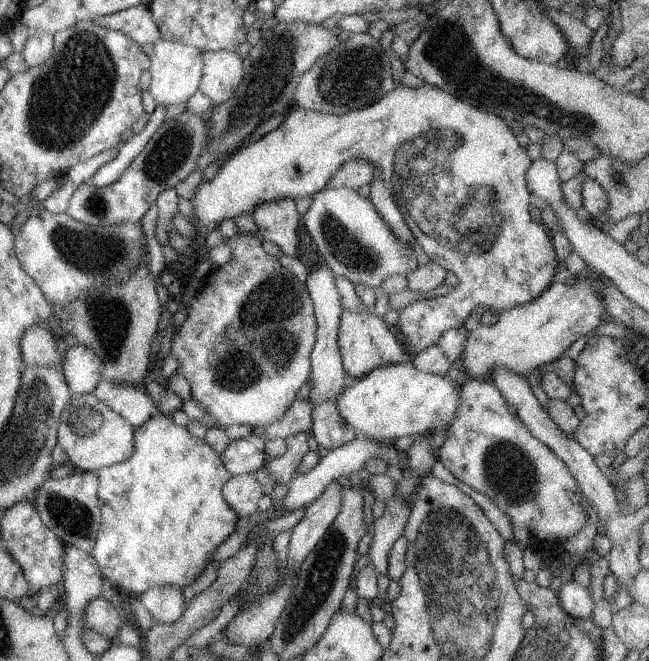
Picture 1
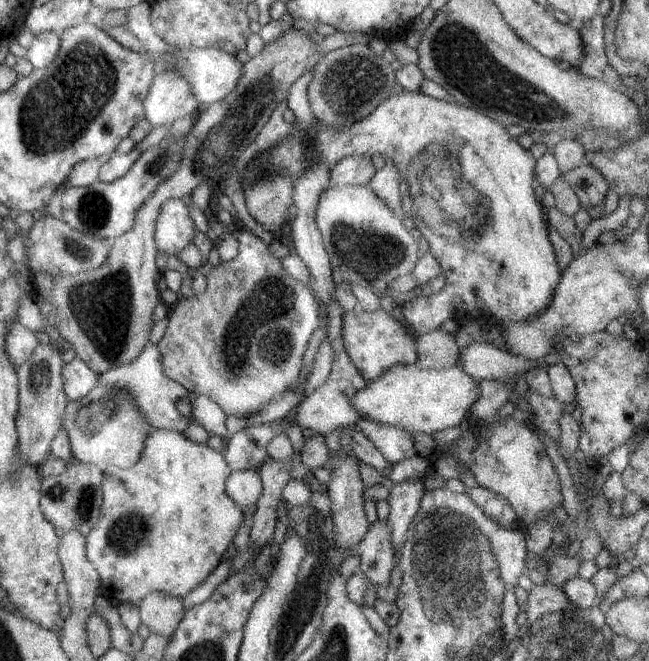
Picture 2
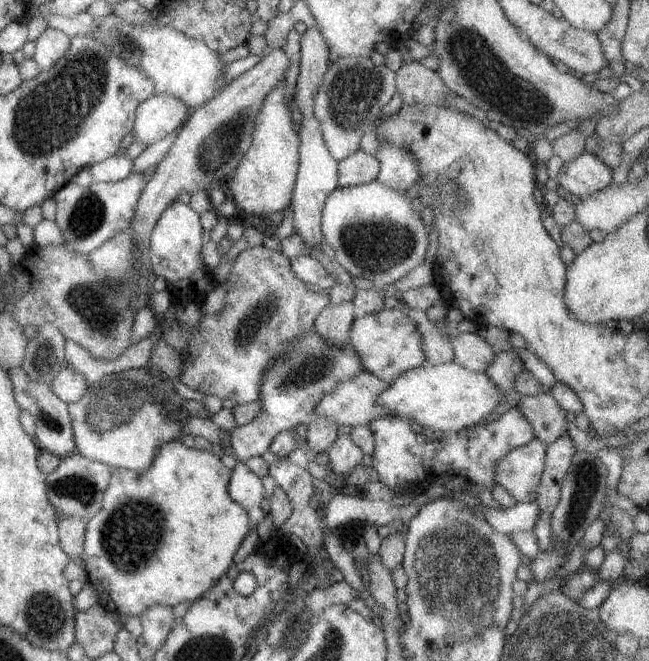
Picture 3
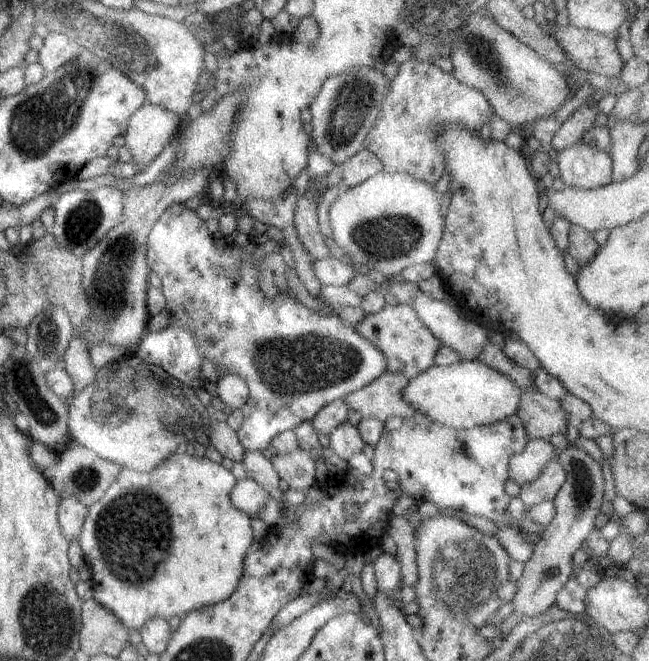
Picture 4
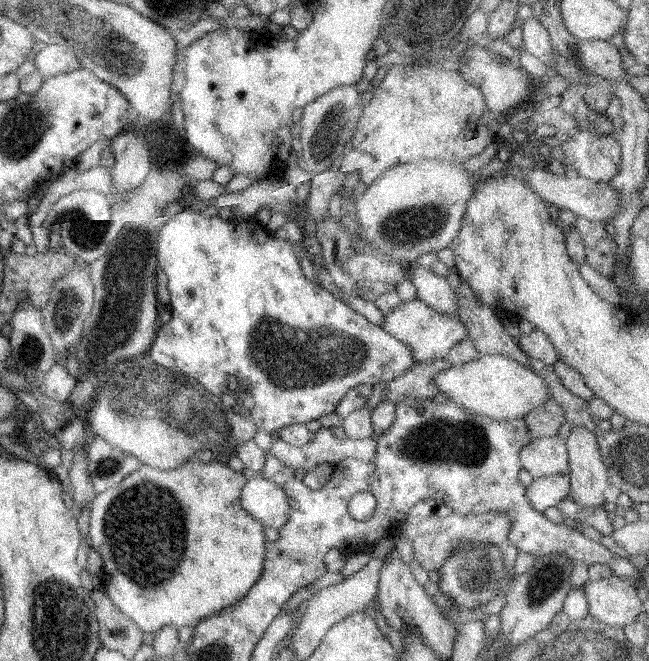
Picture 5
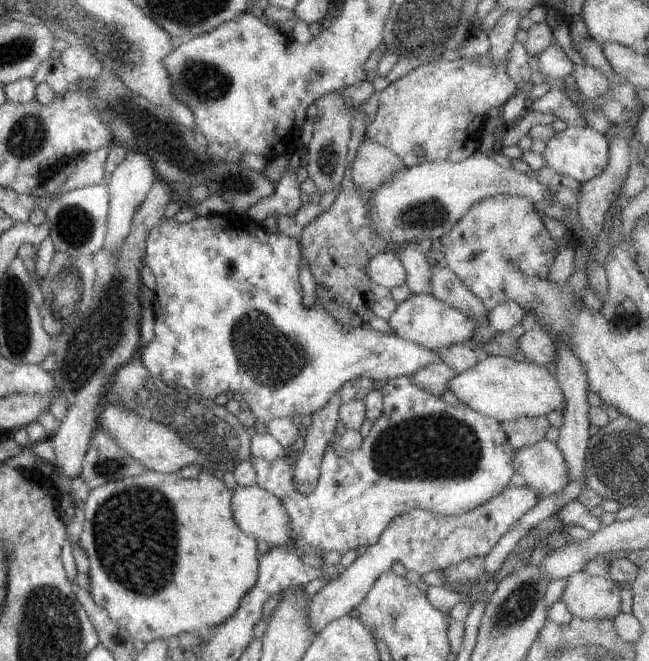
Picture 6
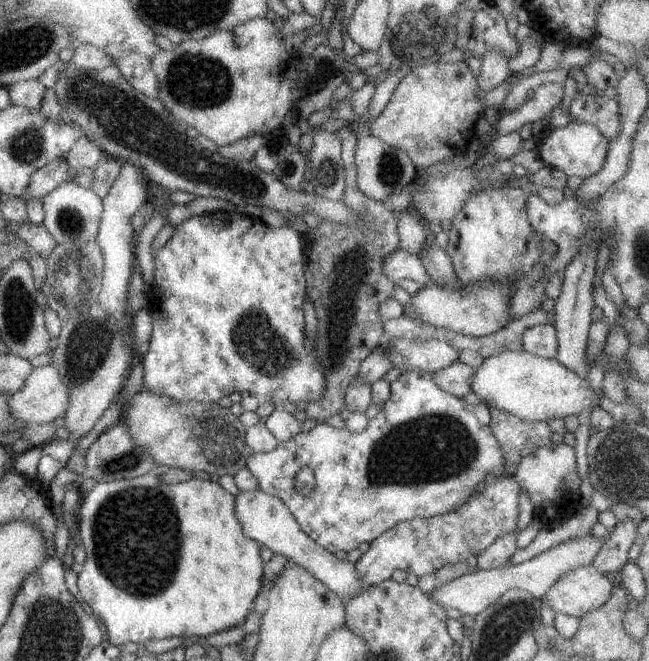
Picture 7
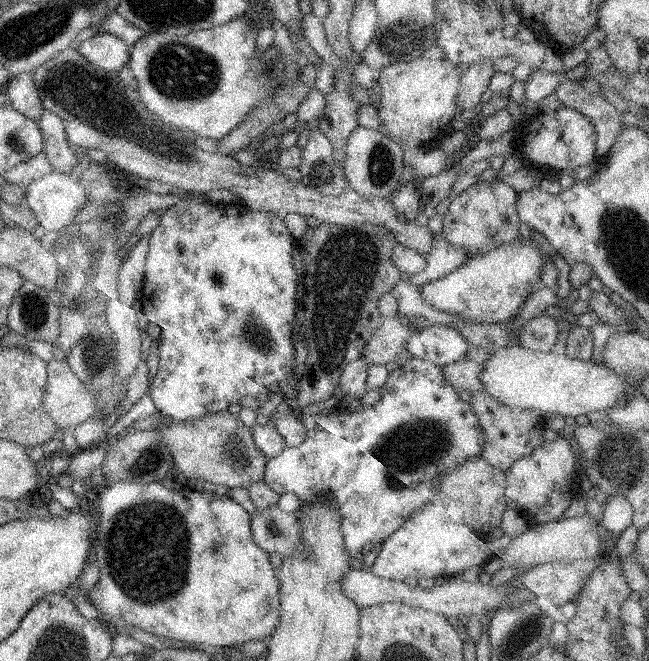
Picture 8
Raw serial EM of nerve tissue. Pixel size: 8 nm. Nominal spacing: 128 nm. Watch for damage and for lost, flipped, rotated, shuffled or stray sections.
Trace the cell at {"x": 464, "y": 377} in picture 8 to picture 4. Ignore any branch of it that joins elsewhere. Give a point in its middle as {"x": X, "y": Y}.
{"x": 381, "y": 399}

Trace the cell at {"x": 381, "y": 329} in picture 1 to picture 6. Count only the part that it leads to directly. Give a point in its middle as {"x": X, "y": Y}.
{"x": 423, "y": 320}

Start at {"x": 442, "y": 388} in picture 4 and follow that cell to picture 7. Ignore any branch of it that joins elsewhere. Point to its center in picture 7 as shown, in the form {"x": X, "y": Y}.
{"x": 532, "y": 389}

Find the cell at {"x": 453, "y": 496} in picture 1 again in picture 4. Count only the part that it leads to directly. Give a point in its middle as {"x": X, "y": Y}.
{"x": 459, "y": 571}

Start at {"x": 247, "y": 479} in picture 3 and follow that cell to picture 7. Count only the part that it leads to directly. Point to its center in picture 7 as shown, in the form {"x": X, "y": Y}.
{"x": 264, "y": 518}

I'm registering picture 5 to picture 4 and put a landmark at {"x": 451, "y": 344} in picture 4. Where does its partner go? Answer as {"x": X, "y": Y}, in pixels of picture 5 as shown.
{"x": 462, "y": 341}

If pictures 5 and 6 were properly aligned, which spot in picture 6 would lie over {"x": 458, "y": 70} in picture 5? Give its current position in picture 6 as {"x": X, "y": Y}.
{"x": 469, "y": 67}

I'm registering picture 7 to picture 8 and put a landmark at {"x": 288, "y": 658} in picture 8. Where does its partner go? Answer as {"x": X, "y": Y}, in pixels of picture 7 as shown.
{"x": 279, "y": 651}

